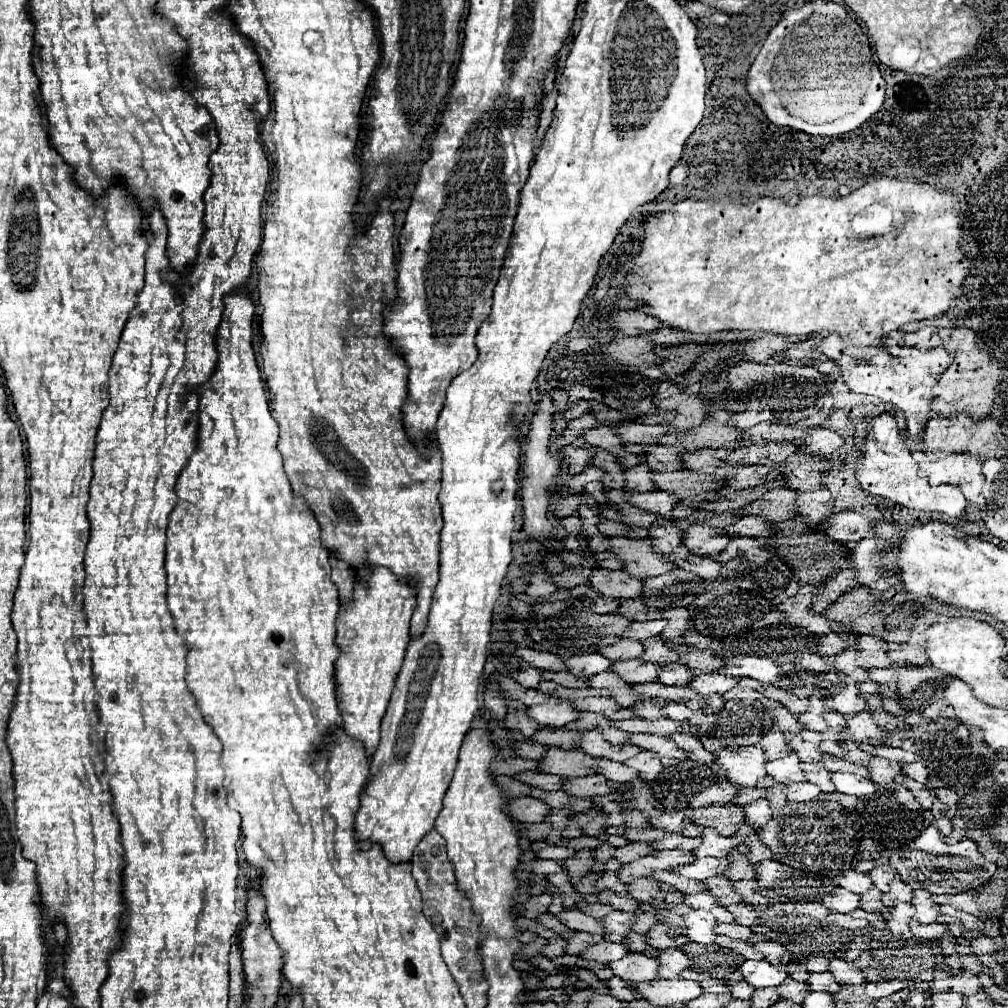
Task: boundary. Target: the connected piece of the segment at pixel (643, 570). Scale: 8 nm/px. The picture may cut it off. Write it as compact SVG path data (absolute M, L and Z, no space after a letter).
M616 536L610 540L610 548L628 562L626 572L636 578L648 578L666 574L668 570L678 568L670 558L654 550L654 544L650 538L626 538Z

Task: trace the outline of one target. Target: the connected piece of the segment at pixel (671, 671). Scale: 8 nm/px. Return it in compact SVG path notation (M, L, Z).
M676 662L676 664L668 664L668 666L664 666L664 668L660 670L658 682L662 682L662 684L682 684L682 686L686 686L686 684L692 682L692 678L694 678L692 670L686 668L684 664Z

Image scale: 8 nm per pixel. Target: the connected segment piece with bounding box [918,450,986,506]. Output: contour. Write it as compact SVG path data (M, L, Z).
M926 450L918 452L918 472L928 476L932 484L958 484L962 494L972 504L986 504L982 496L982 458L970 452L954 452L954 454L940 454L934 456Z

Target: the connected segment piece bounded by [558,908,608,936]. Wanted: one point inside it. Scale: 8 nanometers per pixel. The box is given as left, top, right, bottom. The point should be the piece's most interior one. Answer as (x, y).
(574, 919)

